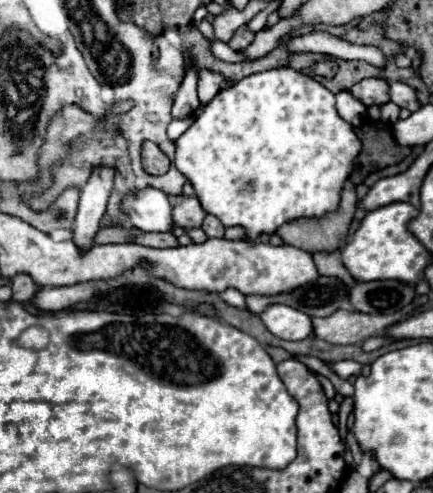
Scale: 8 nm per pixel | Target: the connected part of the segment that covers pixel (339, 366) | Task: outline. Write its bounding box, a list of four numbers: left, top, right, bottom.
[329,360,363,380]

